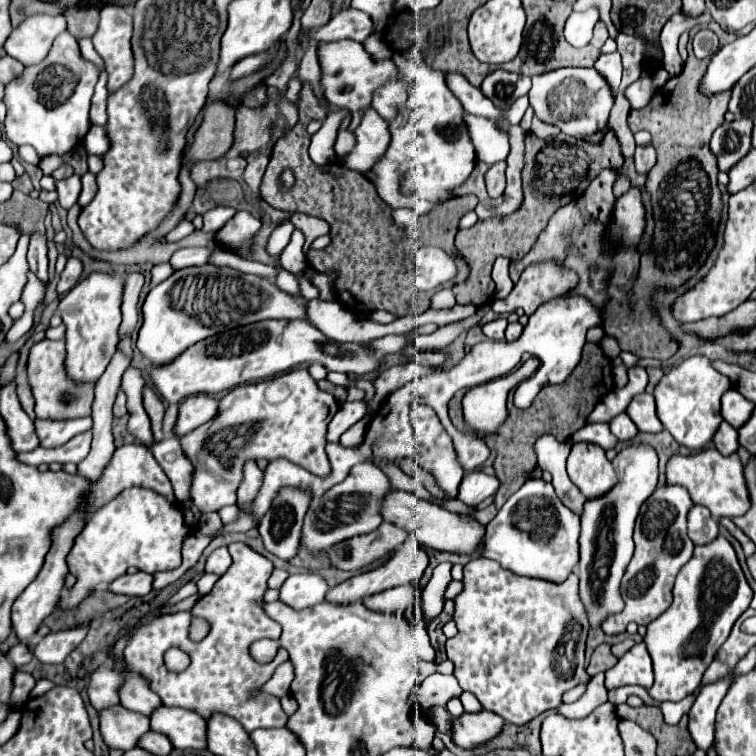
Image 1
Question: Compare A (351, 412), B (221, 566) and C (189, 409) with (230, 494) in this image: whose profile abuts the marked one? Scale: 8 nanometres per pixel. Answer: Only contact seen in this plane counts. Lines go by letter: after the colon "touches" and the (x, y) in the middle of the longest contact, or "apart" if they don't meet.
A: touches (328, 424)
B: apart
C: touches (204, 422)

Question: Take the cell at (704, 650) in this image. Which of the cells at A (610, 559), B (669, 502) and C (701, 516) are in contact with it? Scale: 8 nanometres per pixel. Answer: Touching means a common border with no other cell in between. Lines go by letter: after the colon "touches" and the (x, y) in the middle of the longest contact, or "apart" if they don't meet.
A: apart
B: touches (673, 587)
C: touches (707, 544)

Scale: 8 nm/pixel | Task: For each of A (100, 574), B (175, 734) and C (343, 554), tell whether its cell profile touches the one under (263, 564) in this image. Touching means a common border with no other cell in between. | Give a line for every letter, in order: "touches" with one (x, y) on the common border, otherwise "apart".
A: apart
B: touches (187, 710)
C: apart

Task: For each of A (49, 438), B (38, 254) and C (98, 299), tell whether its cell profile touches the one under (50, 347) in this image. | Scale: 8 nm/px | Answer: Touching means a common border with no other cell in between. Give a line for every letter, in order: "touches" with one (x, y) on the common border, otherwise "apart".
A: touches (62, 420)
B: apart
C: touches (67, 369)

